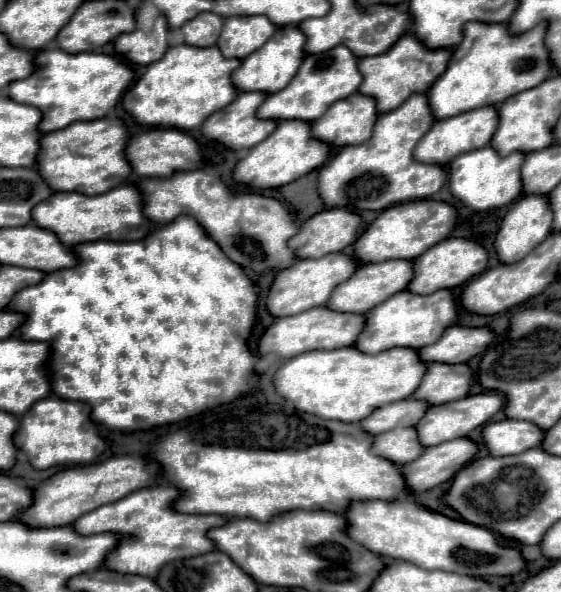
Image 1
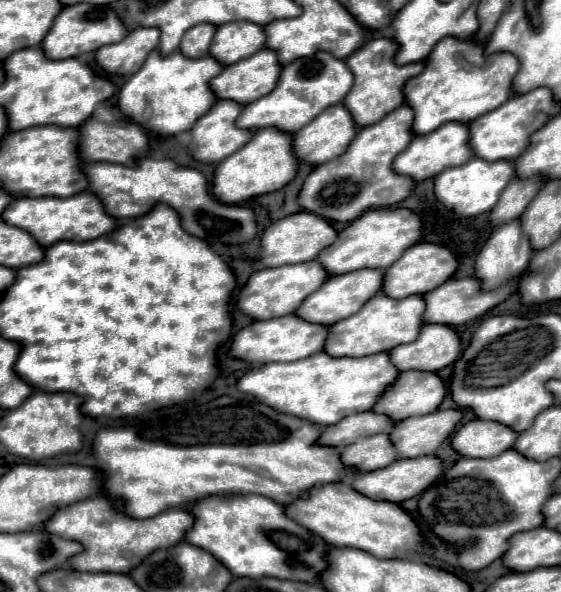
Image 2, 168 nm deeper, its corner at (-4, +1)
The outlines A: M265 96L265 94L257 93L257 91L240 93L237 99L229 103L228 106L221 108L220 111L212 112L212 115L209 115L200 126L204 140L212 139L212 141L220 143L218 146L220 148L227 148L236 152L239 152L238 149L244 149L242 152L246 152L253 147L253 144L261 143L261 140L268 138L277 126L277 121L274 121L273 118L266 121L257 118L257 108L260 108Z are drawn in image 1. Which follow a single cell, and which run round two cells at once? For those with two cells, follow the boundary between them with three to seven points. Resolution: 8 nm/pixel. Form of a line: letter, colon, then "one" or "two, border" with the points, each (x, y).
A: one

